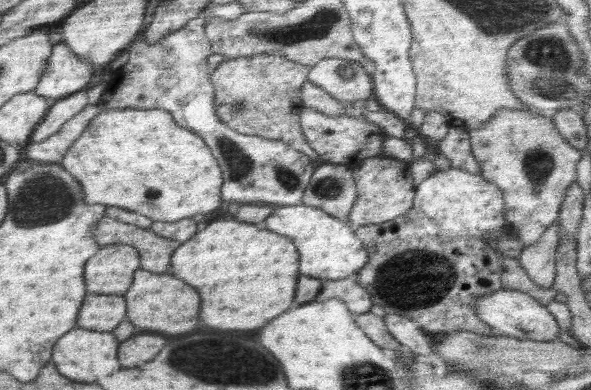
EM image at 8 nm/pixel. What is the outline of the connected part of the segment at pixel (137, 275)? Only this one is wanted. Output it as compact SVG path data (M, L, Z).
M144 269L134 272L132 286L123 295L126 301L125 320L142 328L144 332L164 334L184 334L200 324L200 294L192 286L186 286L179 278L169 272L158 274Z

